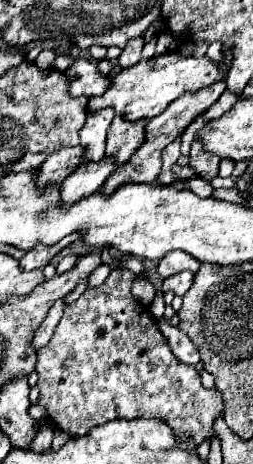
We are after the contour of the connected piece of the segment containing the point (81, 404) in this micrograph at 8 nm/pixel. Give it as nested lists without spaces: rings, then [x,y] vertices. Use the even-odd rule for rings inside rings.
[[[115,268],[107,280],[97,288],[87,288],[79,300],[65,306],[49,344],[37,350],[37,374],[39,374],[39,404],[47,408],[51,422],[71,436],[83,436],[91,428],[117,418],[161,418],[181,438],[191,436],[195,446],[205,436],[213,436],[211,426],[215,416],[221,414],[221,394],[217,388],[203,388],[195,366],[189,366],[173,356],[165,336],[161,334],[157,320],[149,308],[131,296],[133,272]]]

